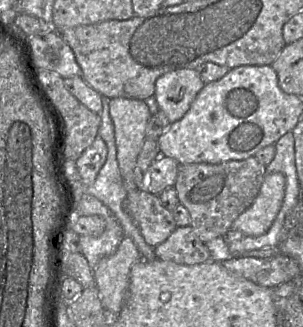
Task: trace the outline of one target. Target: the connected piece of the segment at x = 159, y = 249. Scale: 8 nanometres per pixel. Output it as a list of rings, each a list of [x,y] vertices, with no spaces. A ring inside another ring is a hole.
[[[177,227],[161,244],[154,247],[157,259],[180,265],[196,265],[211,260],[210,253],[193,228]]]

